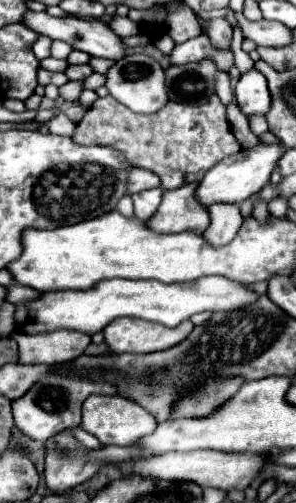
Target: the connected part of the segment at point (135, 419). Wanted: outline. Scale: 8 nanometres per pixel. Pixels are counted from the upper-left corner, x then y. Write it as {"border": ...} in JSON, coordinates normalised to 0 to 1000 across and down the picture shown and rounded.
{"border":[[[307,785],[280,801],[280,837],[274,853],[321,865],[348,885],[449,885],[476,869],[517,861],[530,837],[483,809],[436,793],[409,793],[402,785]]]}

